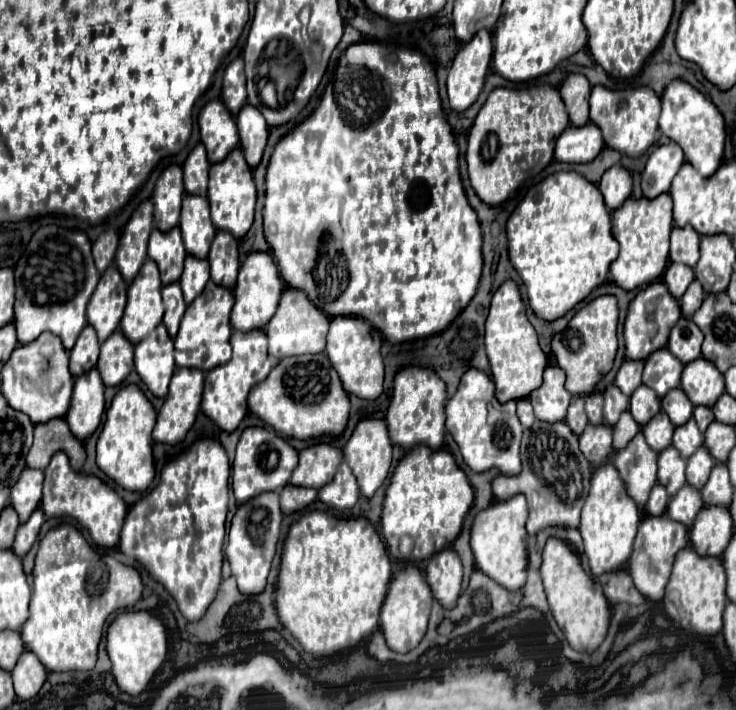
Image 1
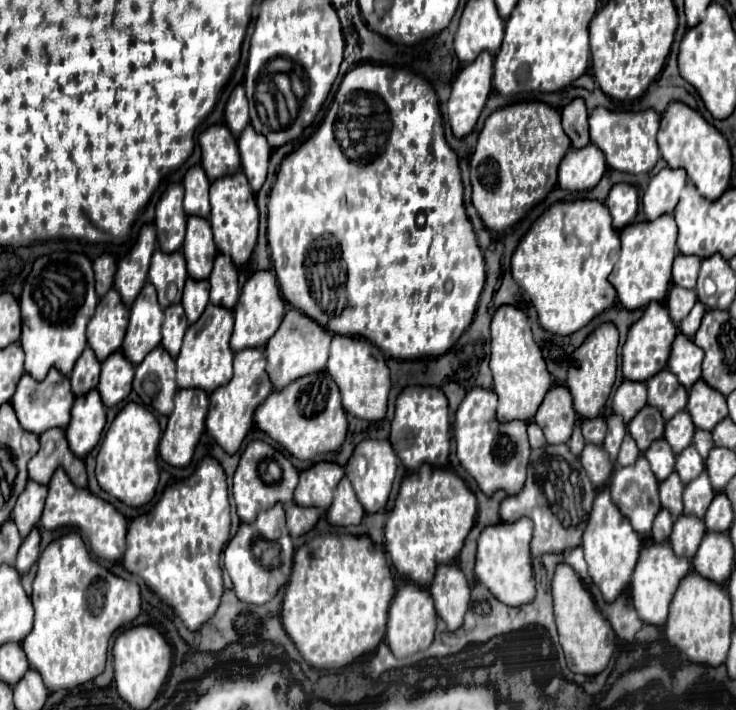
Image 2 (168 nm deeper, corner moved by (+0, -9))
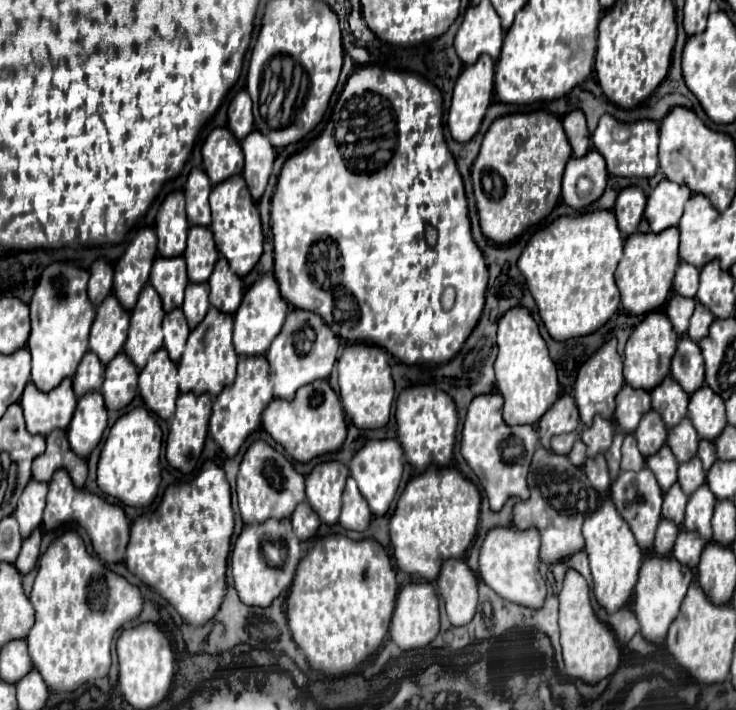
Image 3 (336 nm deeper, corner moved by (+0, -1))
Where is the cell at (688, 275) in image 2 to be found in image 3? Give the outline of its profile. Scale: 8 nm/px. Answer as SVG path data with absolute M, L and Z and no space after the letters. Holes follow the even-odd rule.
M682 261L676 271L676 279L674 279L674 293L694 299L698 281L700 281L700 269L696 269L694 265L684 265Z

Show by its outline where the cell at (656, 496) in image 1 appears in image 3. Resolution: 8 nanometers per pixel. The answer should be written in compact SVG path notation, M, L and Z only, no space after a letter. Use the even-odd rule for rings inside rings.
M662 519L656 531L656 539L654 539L654 553L660 557L668 557L672 553L672 545L678 537L678 531L680 527L674 521Z

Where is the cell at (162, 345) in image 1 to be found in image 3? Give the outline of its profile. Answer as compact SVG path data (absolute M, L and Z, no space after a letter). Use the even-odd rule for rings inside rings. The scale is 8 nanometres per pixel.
M166 349L156 351L148 359L146 367L140 371L138 389L146 407L160 419L170 419L174 415L180 391L176 383L176 363L168 357Z

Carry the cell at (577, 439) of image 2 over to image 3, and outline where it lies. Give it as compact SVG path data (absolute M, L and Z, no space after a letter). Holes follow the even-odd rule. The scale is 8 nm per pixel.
M576 441L576 445L574 445L572 453L568 455L568 459L570 459L572 465L576 465L576 467L582 467L582 465L584 465L586 453L584 453L584 443L582 443L582 441Z

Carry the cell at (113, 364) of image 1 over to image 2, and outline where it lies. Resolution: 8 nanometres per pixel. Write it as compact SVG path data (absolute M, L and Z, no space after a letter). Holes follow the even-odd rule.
M116 351L110 357L106 357L102 361L98 383L98 391L102 395L104 405L112 407L124 401L132 391L132 379L134 379L134 365L124 357L122 351Z

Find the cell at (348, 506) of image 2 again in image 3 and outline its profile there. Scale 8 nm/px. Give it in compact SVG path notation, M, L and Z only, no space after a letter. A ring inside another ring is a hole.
M352 477L346 483L344 497L342 497L342 513L340 513L340 525L350 531L366 531L372 521L372 513L368 509L366 499L356 487L356 481Z

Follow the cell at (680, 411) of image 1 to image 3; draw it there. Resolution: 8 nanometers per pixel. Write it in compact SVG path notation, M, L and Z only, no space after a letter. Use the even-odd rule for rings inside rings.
M684 419L680 425L676 425L676 429L668 431L668 447L672 449L678 463L690 461L698 451L698 443L700 439L690 419Z

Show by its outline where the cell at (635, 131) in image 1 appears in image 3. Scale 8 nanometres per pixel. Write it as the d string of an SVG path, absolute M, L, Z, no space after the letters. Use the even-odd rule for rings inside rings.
M602 115L594 135L594 149L606 159L608 171L616 177L644 177L650 179L658 171L658 123L654 121L636 121L620 123L612 115Z

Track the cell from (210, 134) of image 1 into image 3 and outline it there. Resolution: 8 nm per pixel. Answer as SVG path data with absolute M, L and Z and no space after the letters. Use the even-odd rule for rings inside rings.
M218 127L208 135L202 145L202 159L212 185L218 185L232 175L240 175L244 167L242 147L226 127Z

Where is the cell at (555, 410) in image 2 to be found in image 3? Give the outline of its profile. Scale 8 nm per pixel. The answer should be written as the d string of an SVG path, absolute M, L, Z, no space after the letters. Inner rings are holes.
M562 395L560 401L556 401L556 405L548 409L548 413L544 413L544 421L540 421L536 429L540 435L540 443L544 445L546 451L550 451L550 439L554 435L570 433L578 429L578 425L580 425L580 417L574 399L570 395Z

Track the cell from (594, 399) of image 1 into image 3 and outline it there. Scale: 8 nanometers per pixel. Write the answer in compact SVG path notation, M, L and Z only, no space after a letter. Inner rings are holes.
M596 417L592 427L586 427L582 431L582 441L586 443L586 457L596 457L600 453L606 453L612 445L612 437L616 433L616 425L608 419Z

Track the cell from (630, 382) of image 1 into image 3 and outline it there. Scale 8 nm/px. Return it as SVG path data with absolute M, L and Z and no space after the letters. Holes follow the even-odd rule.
M624 385L624 389L618 393L618 407L616 407L616 423L622 429L622 433L634 433L642 415L646 415L652 409L648 391L644 389L632 389L630 385Z

